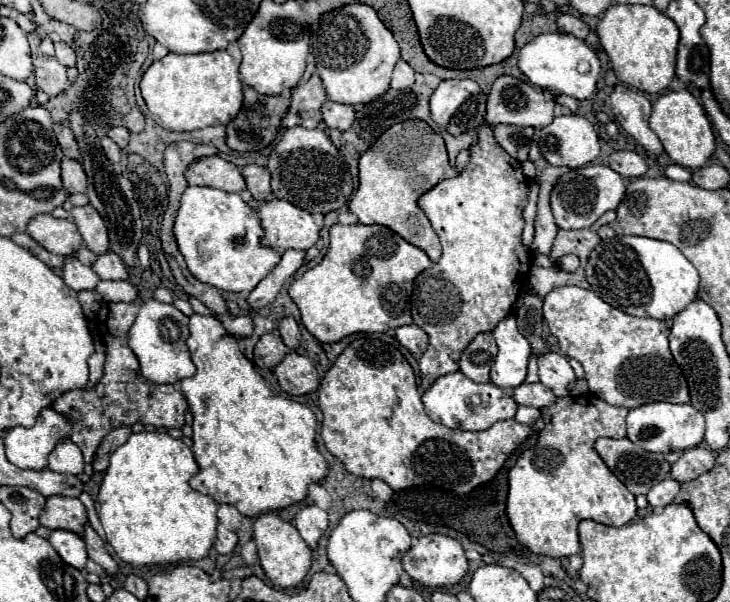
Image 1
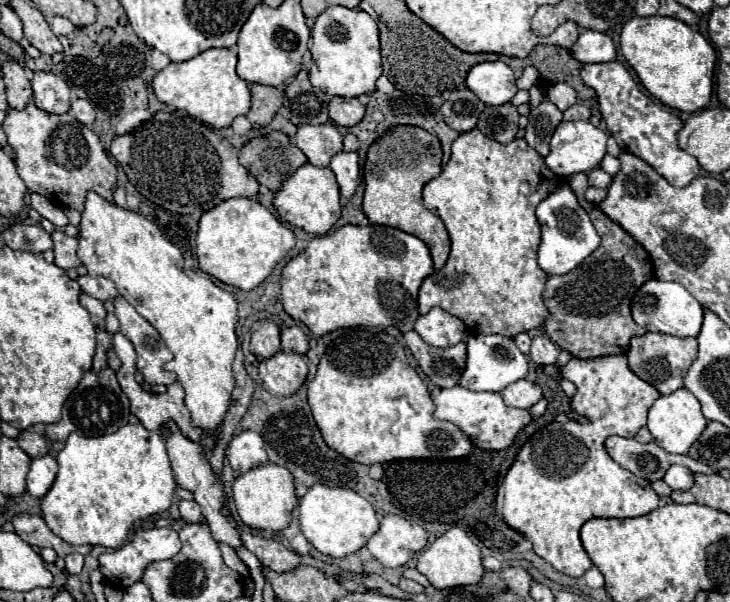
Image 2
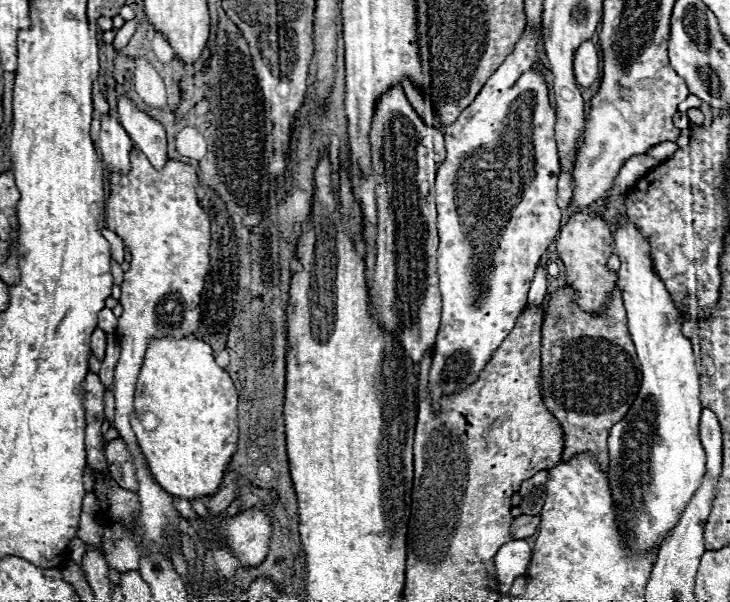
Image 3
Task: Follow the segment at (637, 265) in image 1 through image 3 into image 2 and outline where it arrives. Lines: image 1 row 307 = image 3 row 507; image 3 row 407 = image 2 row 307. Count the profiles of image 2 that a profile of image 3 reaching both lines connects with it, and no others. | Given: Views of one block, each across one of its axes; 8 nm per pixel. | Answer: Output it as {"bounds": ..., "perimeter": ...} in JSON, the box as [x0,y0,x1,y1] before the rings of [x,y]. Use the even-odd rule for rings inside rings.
{"bounds":[632,280,702,336],"perimeter":[[[648,280],[632,298],[632,318],[638,326],[646,328],[648,332],[662,332],[670,336],[698,336],[702,328],[702,306],[698,300],[678,282],[662,282],[662,280]]]}

